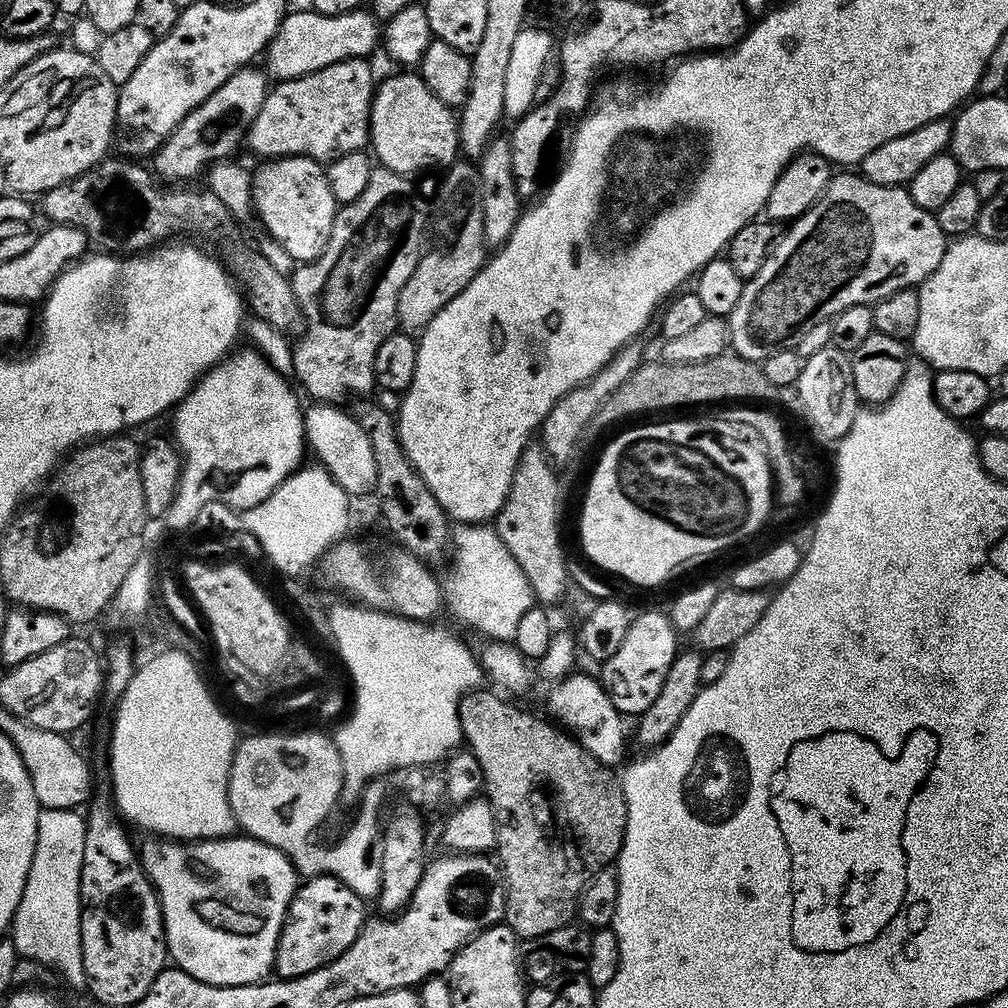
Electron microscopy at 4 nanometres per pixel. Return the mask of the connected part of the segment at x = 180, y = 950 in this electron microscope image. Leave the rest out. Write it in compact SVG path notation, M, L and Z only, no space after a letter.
M233 834L219 840L191 842L148 838L144 845L139 845L138 855L160 898L164 943L175 967L214 986L259 984L273 971L280 931L298 887L289 853L279 852L247 834Z

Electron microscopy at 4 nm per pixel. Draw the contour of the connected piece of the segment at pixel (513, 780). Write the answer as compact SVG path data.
M475 690L465 694L460 702L460 722L463 732L463 739L467 747L480 764L482 770L482 792L486 799L492 803L494 810L494 822L496 823L496 847L494 849L495 859L502 873L502 883L504 885L504 918L503 923L511 928L517 938L544 938L550 930L558 930L569 923L568 920L577 915L576 902L580 899L580 891L590 882L598 870L609 867L620 854L620 847L624 845L624 831L628 821L628 811L626 810L626 798L624 797L624 785L621 777L617 775L611 767L604 765L594 754L586 751L580 741L573 738L567 731L561 730L555 723L547 724L544 720L539 720L532 712L527 712L524 708L519 708L516 704L511 704L503 695L495 691L482 692Z

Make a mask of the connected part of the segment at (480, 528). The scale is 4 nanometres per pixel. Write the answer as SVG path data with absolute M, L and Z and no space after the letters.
M488 524L457 525L452 532L449 570L442 578L445 607L460 622L494 642L513 641L519 619L535 605L529 580L495 527Z

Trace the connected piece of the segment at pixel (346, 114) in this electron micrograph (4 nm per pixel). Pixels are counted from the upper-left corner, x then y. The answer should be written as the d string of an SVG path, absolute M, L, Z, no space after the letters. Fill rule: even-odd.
M364 58L354 60L343 60L337 64L326 66L317 72L311 72L305 76L300 76L296 80L281 80L269 91L268 97L262 102L262 110L258 110L258 118L250 126L246 137L247 147L252 147L260 158L279 158L281 156L308 156L312 160L327 162L333 160L336 156L341 156L347 152L359 152L369 143L368 119L372 109L372 93L374 91L374 79L372 80L372 68L368 65L369 61Z

